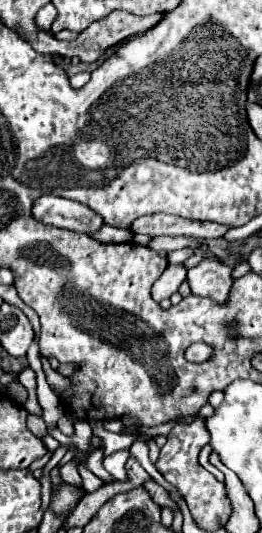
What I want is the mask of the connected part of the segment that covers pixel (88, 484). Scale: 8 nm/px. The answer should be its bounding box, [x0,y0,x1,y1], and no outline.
[79,467,103,493]

